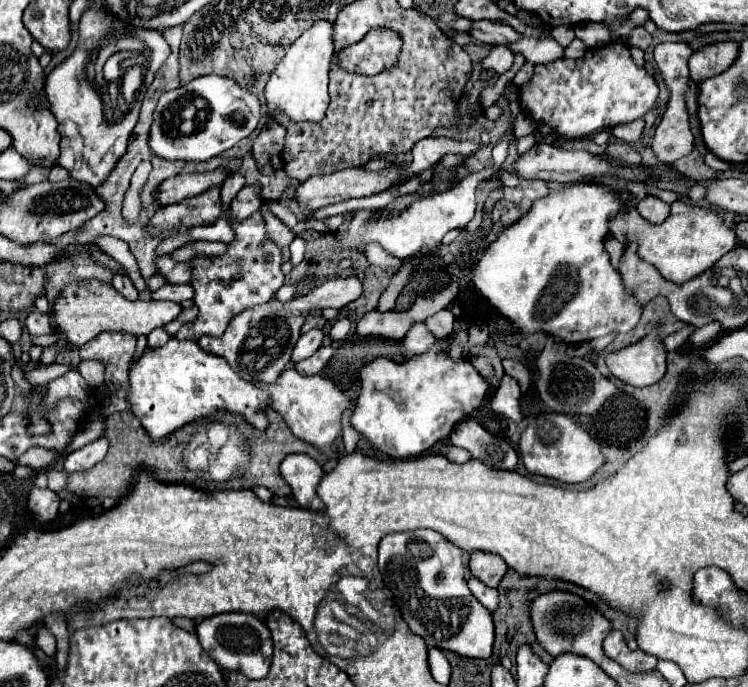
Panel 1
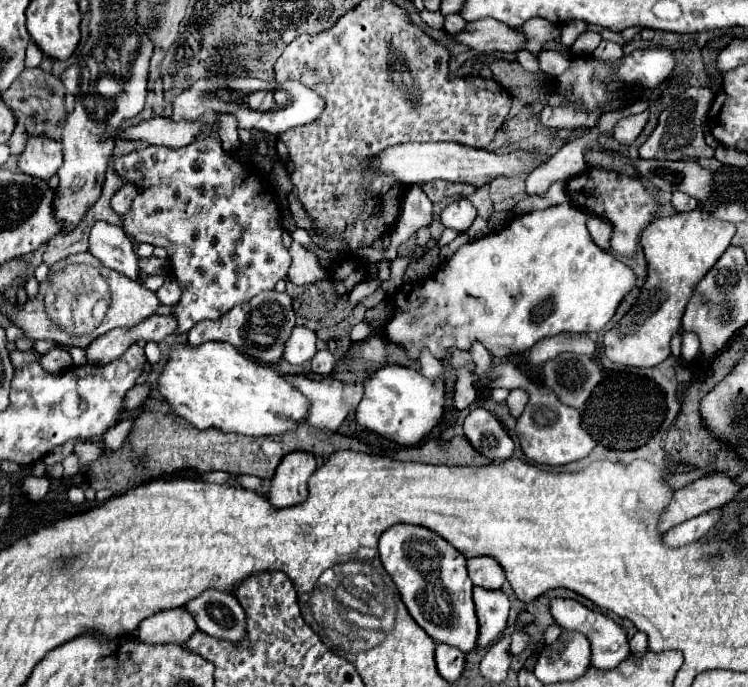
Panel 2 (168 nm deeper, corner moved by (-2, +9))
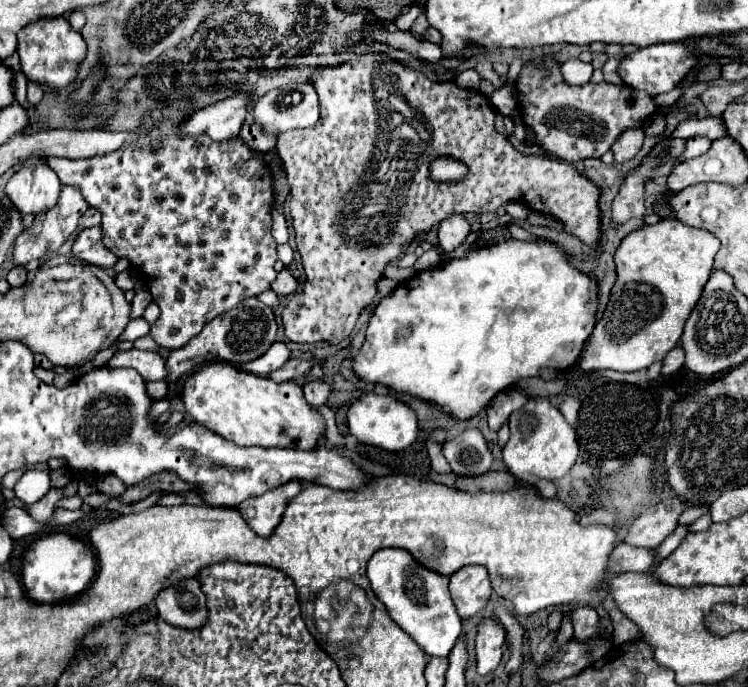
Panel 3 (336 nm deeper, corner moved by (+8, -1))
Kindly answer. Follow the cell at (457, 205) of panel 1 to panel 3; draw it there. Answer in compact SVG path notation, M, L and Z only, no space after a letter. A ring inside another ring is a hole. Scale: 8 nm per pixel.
M452 215L452 217L444 219L440 223L440 231L438 231L440 249L444 253L452 253L456 247L460 247L466 241L470 231L472 231L472 227L464 215Z

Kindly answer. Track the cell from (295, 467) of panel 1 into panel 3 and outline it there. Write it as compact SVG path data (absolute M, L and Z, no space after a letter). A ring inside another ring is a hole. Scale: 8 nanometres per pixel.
M290 481L276 489L266 491L260 497L246 499L238 505L238 511L246 523L250 523L252 531L256 531L262 537L272 535L272 531L278 527L282 513L290 499L294 499L300 493L300 483Z

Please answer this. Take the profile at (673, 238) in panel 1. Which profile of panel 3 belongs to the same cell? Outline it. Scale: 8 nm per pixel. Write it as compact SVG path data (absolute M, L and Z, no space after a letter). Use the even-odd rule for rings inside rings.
M662 219L656 225L644 225L628 233L614 253L616 283L610 291L610 301L604 309L602 319L596 323L592 335L582 349L580 367L584 371L638 371L648 369L656 361L662 361L668 351L678 347L684 323L692 313L696 299L700 299L700 291L704 289L708 275L712 273L712 261L718 249L720 241L710 231L684 225L678 219Z

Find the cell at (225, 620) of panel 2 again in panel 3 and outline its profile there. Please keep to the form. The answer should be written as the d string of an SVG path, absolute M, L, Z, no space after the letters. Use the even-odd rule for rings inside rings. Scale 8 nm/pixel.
M182 579L156 597L158 615L176 627L196 627L200 629L206 623L206 597L196 579Z

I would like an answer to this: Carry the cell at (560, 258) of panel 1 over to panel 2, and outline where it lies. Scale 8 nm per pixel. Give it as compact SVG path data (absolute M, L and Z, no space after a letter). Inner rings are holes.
M574 203L554 205L544 211L520 215L506 229L462 245L436 275L422 283L422 289L408 285L396 293L396 315L386 325L388 339L400 343L410 357L418 357L420 349L428 347L436 359L442 359L450 347L468 351L472 341L482 341L484 347L494 353L494 359L502 359L564 331L602 331L616 315L618 305L634 291L636 273L592 241L586 229L590 219L592 215L586 213L586 209L574 207Z

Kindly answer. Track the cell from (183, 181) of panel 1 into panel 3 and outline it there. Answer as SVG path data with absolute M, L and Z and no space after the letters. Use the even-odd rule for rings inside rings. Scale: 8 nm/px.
M90 207L90 209L82 215L82 219L80 219L80 227L82 227L82 229L88 229L88 227L94 227L94 225L100 225L100 219L102 219L100 211L96 211L96 209Z

